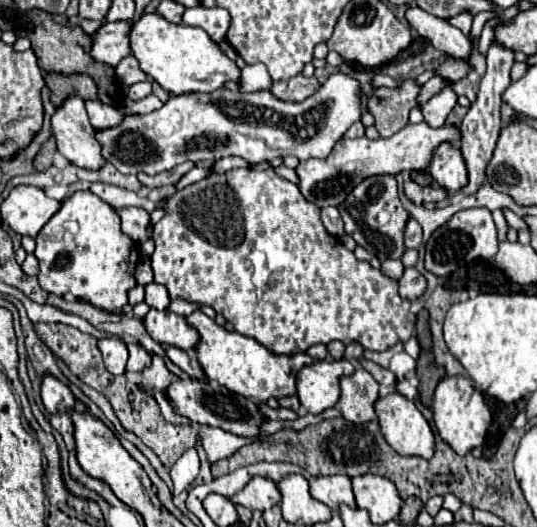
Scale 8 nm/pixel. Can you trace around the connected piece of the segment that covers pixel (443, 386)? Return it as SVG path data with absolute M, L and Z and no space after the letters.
M446 376L440 380L434 394L434 422L446 444L450 444L460 456L472 448L482 446L486 439L486 430L492 422L492 412L478 388L474 388L468 376Z

